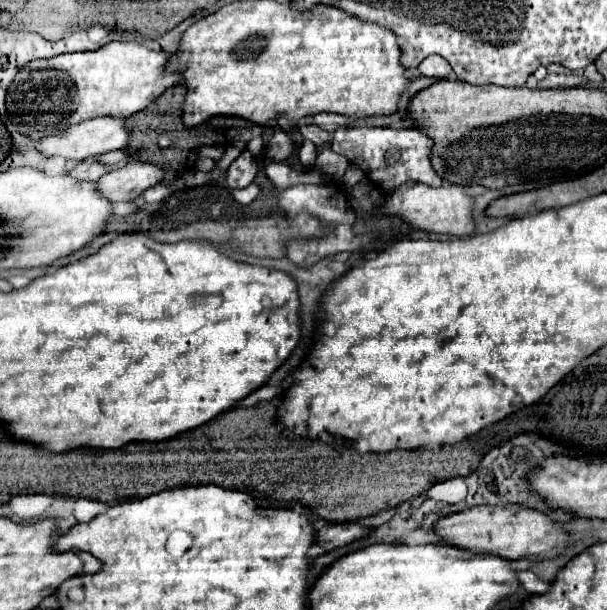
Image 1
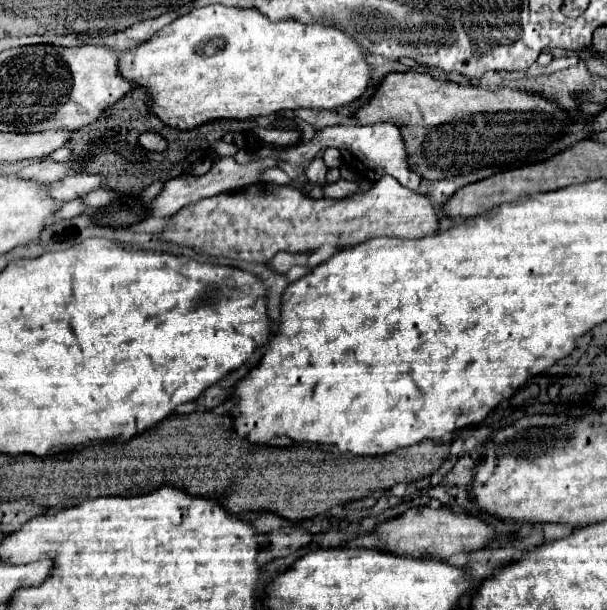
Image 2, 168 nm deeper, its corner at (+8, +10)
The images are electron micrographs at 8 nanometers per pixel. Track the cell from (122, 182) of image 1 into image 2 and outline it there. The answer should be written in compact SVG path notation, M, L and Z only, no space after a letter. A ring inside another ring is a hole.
M75 171L73 175L65 177L63 181L51 183L51 195L59 201L71 201L75 197L83 197L93 189L99 189L107 183L107 177L101 173L85 173L85 171Z

